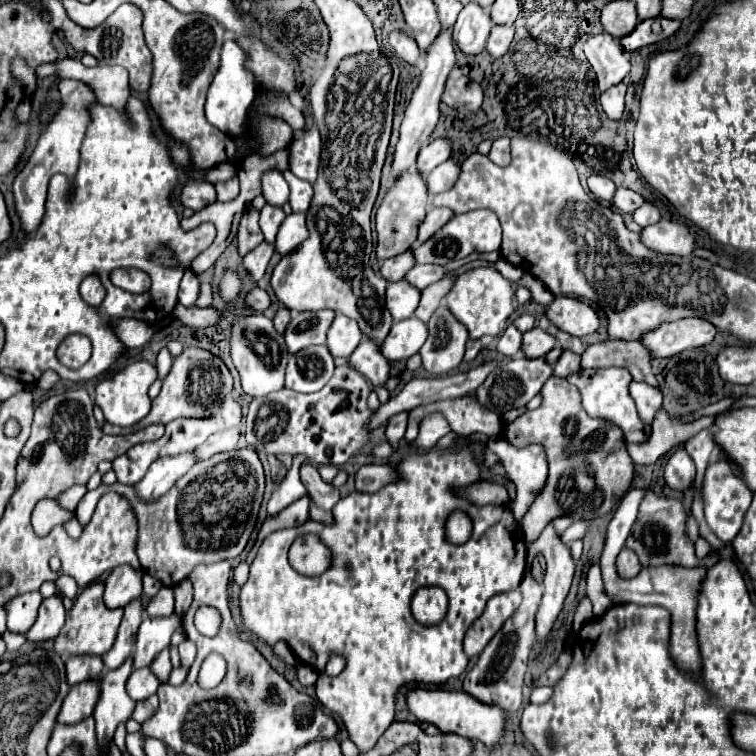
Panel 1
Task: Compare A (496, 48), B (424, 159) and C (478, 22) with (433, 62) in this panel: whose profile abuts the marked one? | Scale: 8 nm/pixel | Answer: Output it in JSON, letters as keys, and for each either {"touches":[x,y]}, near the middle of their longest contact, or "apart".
{"A":"apart","B":{"touches":[419,151]},"C":{"touches":[451,36]}}

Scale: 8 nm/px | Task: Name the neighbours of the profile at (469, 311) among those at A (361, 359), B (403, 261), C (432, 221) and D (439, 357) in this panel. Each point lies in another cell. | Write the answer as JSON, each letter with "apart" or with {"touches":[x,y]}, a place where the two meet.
{"A":"apart","B":"apart","C":"apart","D":{"touches":[457,318]}}

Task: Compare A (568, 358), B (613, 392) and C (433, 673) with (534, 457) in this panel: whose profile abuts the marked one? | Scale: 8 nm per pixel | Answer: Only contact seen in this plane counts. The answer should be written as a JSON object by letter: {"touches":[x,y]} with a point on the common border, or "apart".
{"A":"apart","B":"apart","C":{"touches":[512,514]}}

